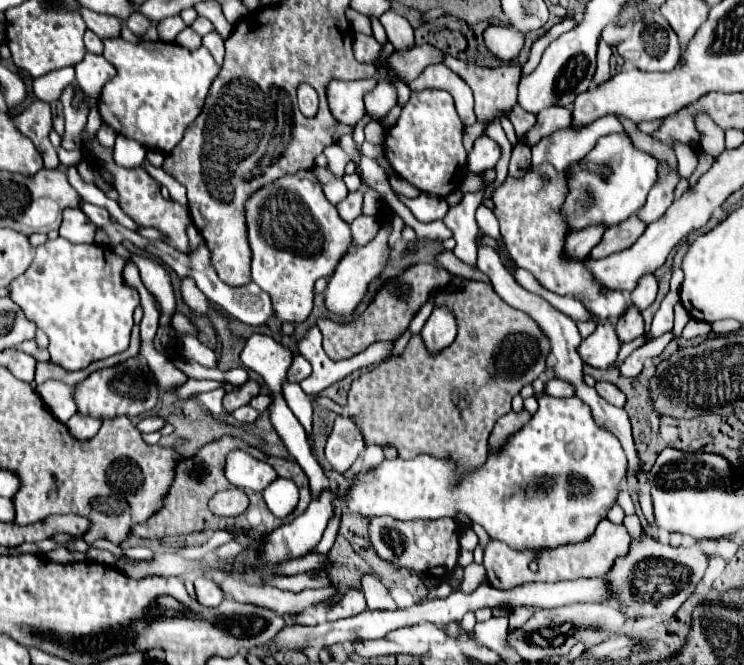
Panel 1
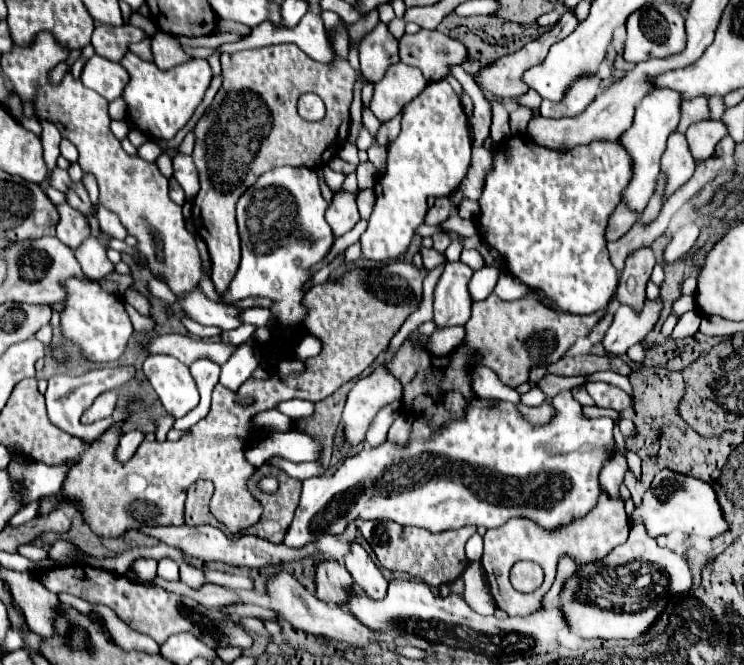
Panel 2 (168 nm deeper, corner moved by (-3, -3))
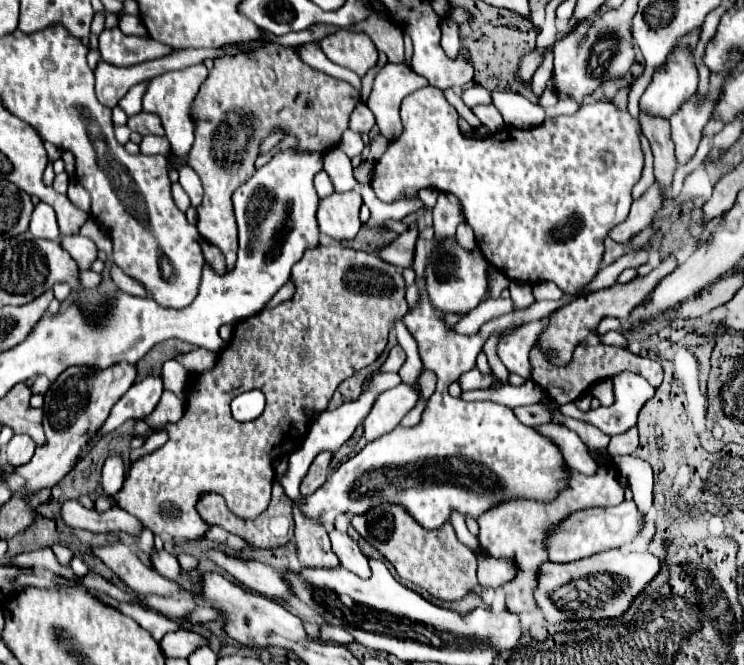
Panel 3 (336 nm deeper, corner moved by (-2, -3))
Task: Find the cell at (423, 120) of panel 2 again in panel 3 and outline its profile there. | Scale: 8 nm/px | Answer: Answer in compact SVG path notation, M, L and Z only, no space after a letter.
M420 88L416 92L412 92L410 96L406 96L406 100L402 100L402 124L404 124L404 132L400 134L400 138L396 138L394 142L390 142L386 154L378 160L376 168L374 168L374 178L372 178L372 188L376 192L376 196L382 202L398 202L398 200L406 200L406 198L416 198L420 190L424 188L434 188L440 192L450 192L454 196L460 198L462 206L464 206L464 218L470 224L470 228L474 230L476 236L476 244L480 248L480 252L486 256L486 260L498 268L506 278L510 280L522 280L526 284L540 284L540 282L554 282L566 296L578 296L580 292L584 292L584 288L596 278L596 274L600 272L600 264L602 264L602 256L604 256L604 238L608 236L608 232L620 224L630 210L632 204L632 186L640 180L640 172L644 166L644 152L640 146L640 138L638 138L638 122L628 114L628 112L620 112L616 106L608 104L608 102L594 102L594 104L584 104L580 106L580 110L572 116L556 116L556 118L548 118L542 124L534 126L534 128L502 128L496 132L496 136L488 136L482 140L472 140L468 136L464 136L458 128L458 112L454 110L454 106L448 104L448 100L444 98L444 92L438 88Z

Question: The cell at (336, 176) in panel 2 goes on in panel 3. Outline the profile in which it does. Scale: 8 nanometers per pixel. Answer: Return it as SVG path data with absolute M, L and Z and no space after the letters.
M320 170L320 172L316 174L316 178L314 178L314 188L316 188L316 192L318 192L320 198L334 194L334 186L332 186L332 180L330 180L330 176L328 176L326 170Z

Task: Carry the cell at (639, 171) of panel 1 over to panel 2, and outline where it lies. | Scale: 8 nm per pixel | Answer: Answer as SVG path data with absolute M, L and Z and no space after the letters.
M655 88L651 94L647 94L639 102L635 110L633 126L621 136L621 144L625 144L627 152L635 160L635 174L633 174L631 184L623 192L623 200L627 200L627 204L631 204L631 208L639 212L647 206L647 200L651 192L655 190L655 180L659 174L659 160L661 160L661 154L665 152L667 136L675 132L679 124L679 116L681 116L681 94L671 88Z

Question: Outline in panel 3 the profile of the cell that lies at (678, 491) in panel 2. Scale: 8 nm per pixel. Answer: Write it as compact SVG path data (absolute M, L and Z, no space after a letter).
M624 500L622 504L614 508L590 508L576 512L568 516L556 532L548 538L548 554L552 562L574 562L586 556L592 556L602 550L618 548L628 542L632 542L642 532L642 520L646 514L642 514L634 502Z

